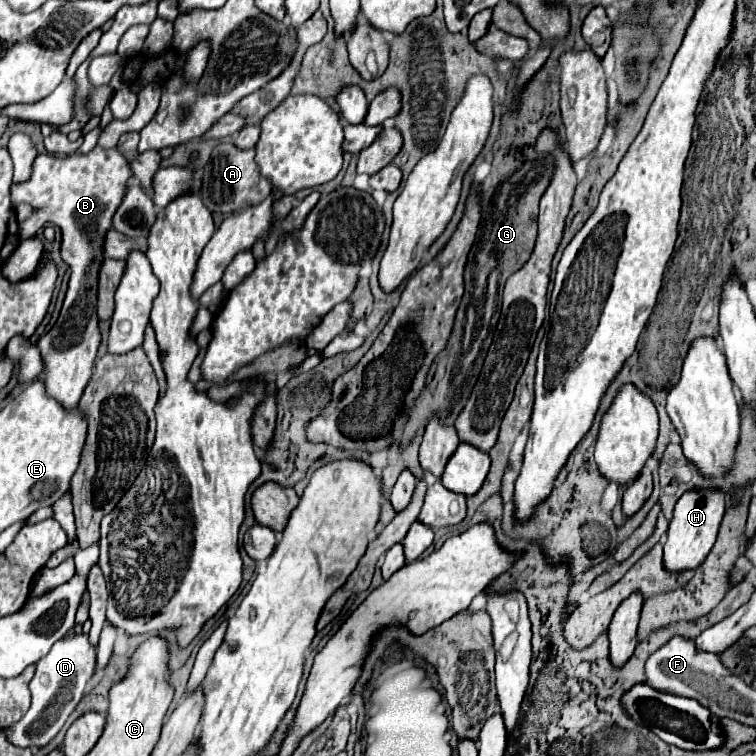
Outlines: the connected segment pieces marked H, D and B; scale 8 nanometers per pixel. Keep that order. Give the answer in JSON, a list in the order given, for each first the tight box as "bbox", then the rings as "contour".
[{"bbox":[664,489,726,571],"contour":[[[690,489],[686,491],[676,507],[674,507],[674,515],[668,527],[668,537],[664,543],[664,563],[666,569],[670,571],[684,571],[684,569],[696,569],[706,553],[710,553],[714,541],[716,541],[716,533],[718,533],[718,525],[724,517],[726,511],[726,493],[720,489]]]},{"bbox":[6,631,96,747],"contour":[[[76,631],[72,635],[66,635],[66,637],[58,639],[58,643],[54,643],[52,651],[36,663],[36,675],[30,681],[32,705],[30,705],[28,713],[18,723],[14,723],[12,727],[6,727],[8,739],[18,747],[42,747],[42,745],[46,745],[62,729],[62,725],[66,723],[68,715],[76,709],[76,705],[84,697],[84,693],[86,693],[86,689],[88,689],[88,685],[90,685],[90,681],[94,677],[94,669],[96,669],[96,647],[90,643],[88,633],[84,633],[84,631],[78,633]]]},{"bbox":[10,147,132,409],"contour":[[[94,147],[88,155],[68,155],[52,157],[38,155],[34,159],[32,175],[26,183],[12,183],[10,197],[14,206],[30,203],[36,213],[26,219],[26,234],[21,239],[35,236],[38,227],[46,221],[62,227],[62,259],[70,265],[70,281],[64,297],[64,305],[56,325],[38,339],[38,349],[44,361],[42,383],[46,393],[58,401],[64,409],[74,409],[80,403],[82,391],[92,375],[96,351],[100,345],[98,317],[96,317],[96,287],[98,287],[98,267],[102,265],[102,243],[110,229],[114,211],[118,209],[126,181],[132,177],[128,161],[118,155],[116,149]]]}]

